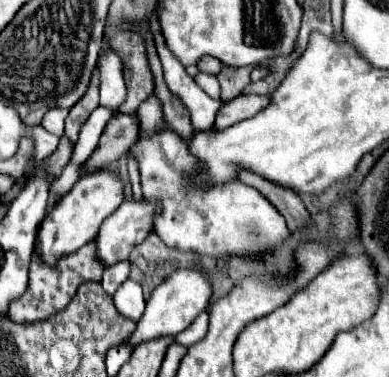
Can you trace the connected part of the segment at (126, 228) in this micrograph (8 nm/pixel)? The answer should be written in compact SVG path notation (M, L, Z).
M147 199L127 201L109 215L97 233L97 259L105 265L115 265L129 257L133 247L143 243L143 239L153 229L155 205Z

